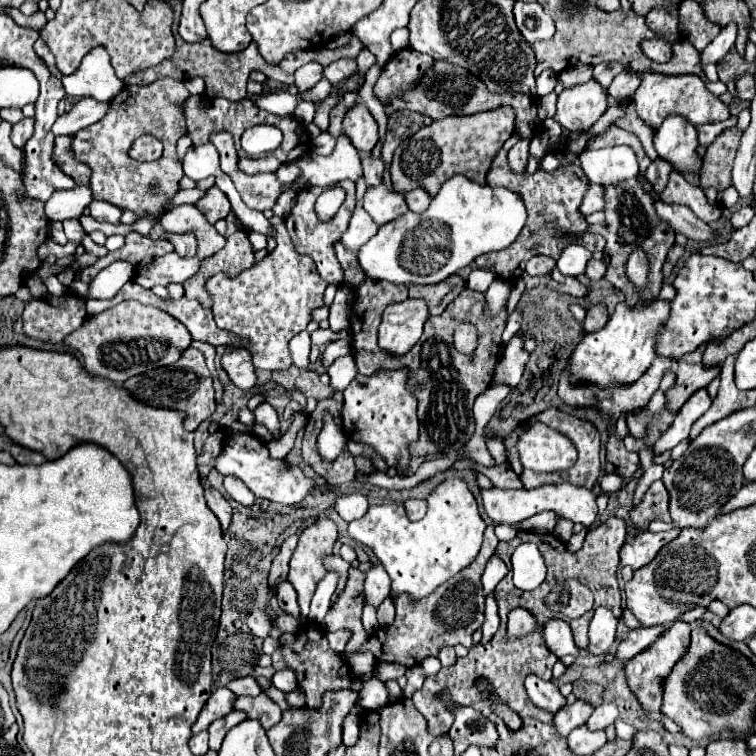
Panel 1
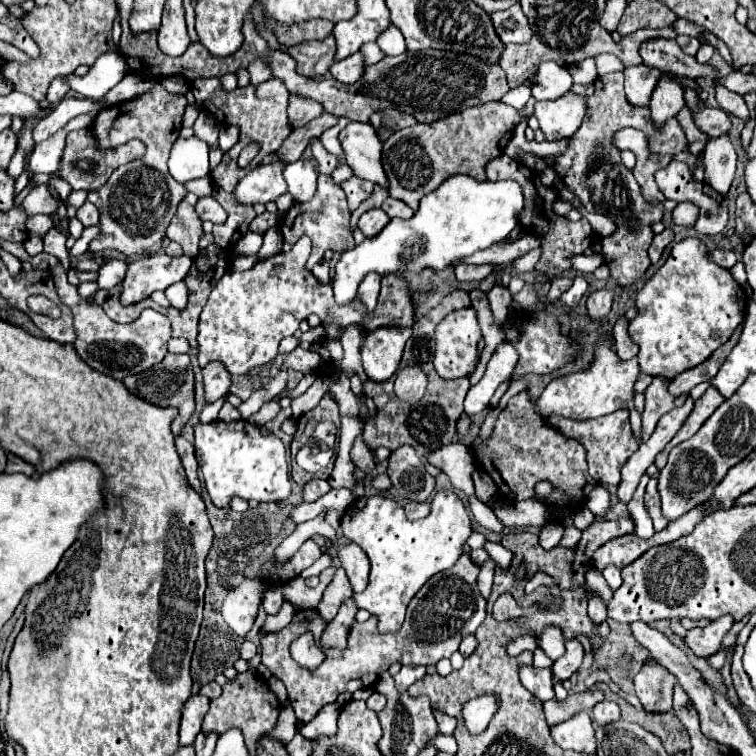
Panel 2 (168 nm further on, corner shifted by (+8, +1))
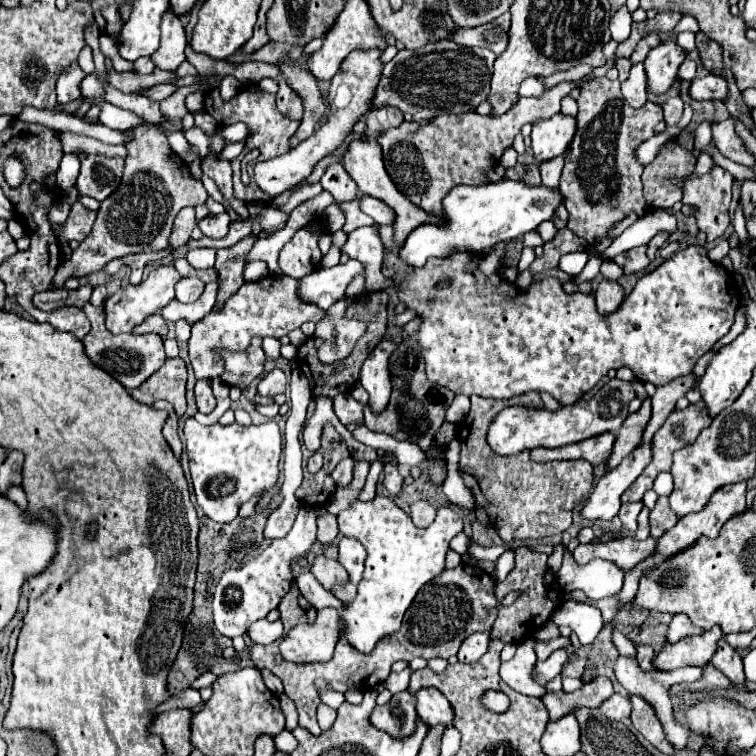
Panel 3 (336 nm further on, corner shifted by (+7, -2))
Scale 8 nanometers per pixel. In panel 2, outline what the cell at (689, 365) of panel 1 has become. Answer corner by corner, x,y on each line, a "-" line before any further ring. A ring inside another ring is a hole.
654,377
652,385
646,389
646,409
642,413
642,441
646,441
652,431
656,429
658,425
658,419
668,413
670,409
674,409
676,405
680,405
680,401
686,395
680,395
680,397
672,397
670,391
668,391
668,385
672,383
672,379
660,379
660,377

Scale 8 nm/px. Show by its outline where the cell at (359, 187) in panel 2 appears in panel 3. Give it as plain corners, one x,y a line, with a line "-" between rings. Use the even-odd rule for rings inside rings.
357,200
349,202
349,204
341,204
341,208
345,210
345,226
343,226
343,232
353,232
361,226
369,226
369,224
375,224
373,220
369,220
369,216
365,216
363,212
357,212

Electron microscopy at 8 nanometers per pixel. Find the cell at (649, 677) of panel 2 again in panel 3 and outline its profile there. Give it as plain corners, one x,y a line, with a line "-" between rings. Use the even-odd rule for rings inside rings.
631,696
633,712
631,712
631,724
635,730
639,730
647,742
651,742
657,750
663,754
673,754
669,744
665,744
665,734
661,734
661,724
657,724
657,718
653,716
653,708
645,704
645,700
637,700
637,696

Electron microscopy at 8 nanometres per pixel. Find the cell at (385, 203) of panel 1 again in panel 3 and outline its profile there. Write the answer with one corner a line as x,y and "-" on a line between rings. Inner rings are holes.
375,226
357,228
347,236
345,246
341,246
341,254
347,254
353,260
359,260
365,266
367,292
385,290
389,286
389,280
381,274
381,262
383,262
383,244
375,230

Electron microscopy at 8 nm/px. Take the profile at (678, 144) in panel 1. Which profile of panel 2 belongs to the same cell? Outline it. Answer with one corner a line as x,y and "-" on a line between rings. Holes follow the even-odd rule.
662,75
660,85
658,85
656,93
652,93
652,101
650,101
650,111
652,111
654,125
658,129
664,127
666,119
676,117
682,107
684,107
684,97
682,97
680,83

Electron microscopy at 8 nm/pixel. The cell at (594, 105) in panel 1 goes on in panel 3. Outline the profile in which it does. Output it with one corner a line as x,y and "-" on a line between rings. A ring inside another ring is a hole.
557,114
553,120
543,120
533,126
531,150
537,162
547,162
561,156
575,134
575,118

